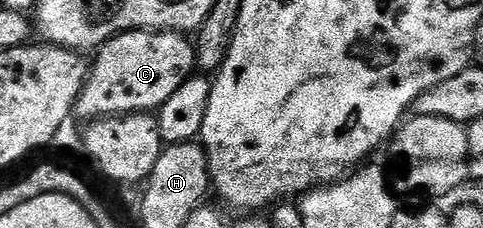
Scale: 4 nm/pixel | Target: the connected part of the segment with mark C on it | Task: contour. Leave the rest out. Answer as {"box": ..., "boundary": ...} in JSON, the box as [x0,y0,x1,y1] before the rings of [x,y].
{"box":[76,30,195,120],"boundary":[[[129,30],[123,34],[118,34],[114,38],[110,38],[104,46],[98,47],[96,57],[98,59],[92,62],[86,75],[86,83],[78,97],[78,105],[76,107],[77,117],[86,118],[85,120],[97,120],[99,118],[117,118],[127,114],[148,114],[161,110],[162,105],[168,100],[168,96],[172,96],[172,92],[176,92],[176,88],[180,88],[180,84],[187,82],[195,73],[195,43],[188,40],[187,35],[182,32],[172,30]]]}

